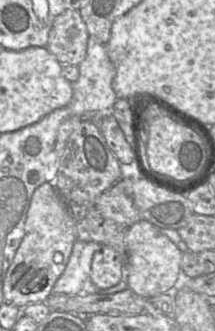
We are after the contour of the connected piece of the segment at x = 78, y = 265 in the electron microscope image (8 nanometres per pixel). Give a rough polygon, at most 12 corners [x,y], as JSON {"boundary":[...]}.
{"boundary":[[76,240],[65,270],[52,288],[69,295],[114,294],[125,277],[99,289],[91,280],[94,253],[103,245]]}

